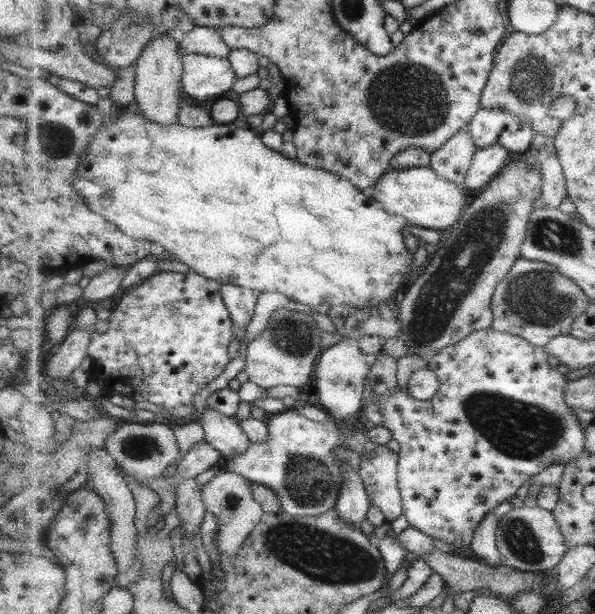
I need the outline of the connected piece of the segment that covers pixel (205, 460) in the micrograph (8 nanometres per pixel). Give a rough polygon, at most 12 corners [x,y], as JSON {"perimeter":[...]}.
{"perimeter":[[204,439],[181,459],[170,477],[198,478],[214,469],[223,453]]}

